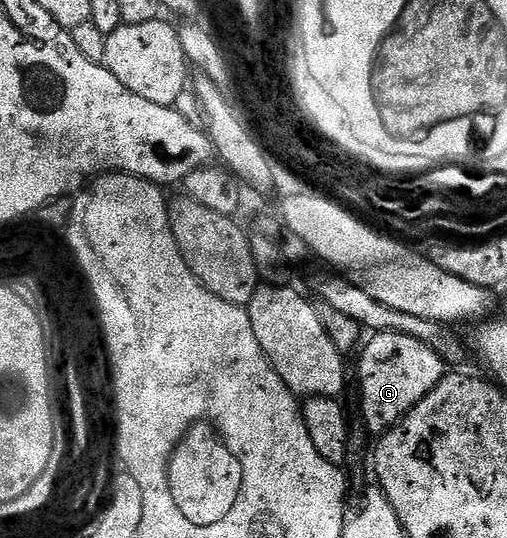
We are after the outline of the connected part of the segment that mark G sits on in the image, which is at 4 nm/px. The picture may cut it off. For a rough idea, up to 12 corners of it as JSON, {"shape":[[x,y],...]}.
{"shape":[[372,333],[358,358],[359,406],[375,436],[445,376],[433,348]]}

